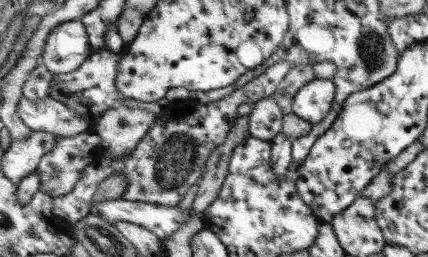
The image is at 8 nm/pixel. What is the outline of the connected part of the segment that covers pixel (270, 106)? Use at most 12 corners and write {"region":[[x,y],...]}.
{"region":[[273,97],[252,104],[250,135],[273,141],[284,113]]}

